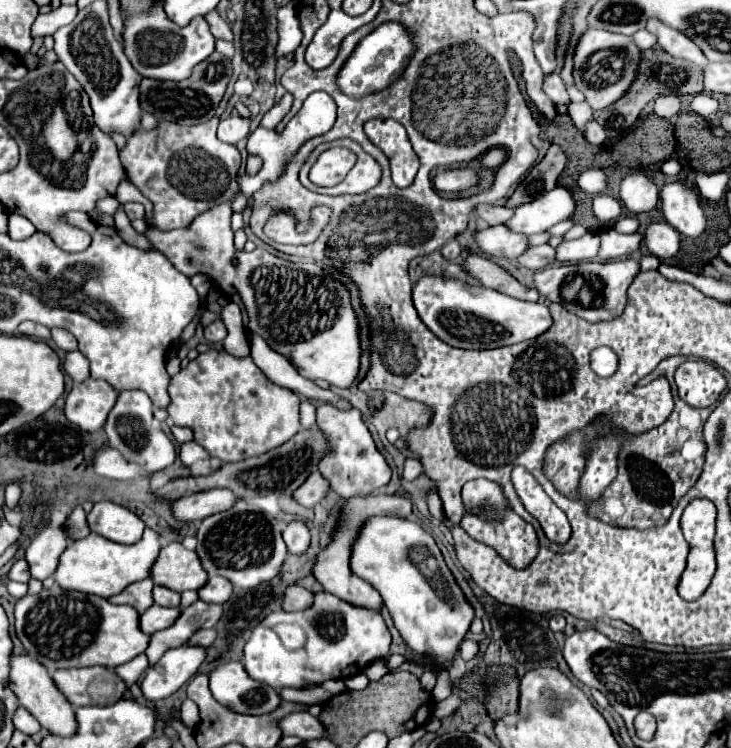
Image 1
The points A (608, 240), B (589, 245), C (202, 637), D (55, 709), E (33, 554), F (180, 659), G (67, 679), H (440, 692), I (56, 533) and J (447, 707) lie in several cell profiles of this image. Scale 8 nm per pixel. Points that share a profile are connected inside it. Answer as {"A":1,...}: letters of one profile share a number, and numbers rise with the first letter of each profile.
{"A":1,"B":2,"C":3,"D":4,"E":5,"F":6,"G":7,"H":8,"I":5,"J":9}

